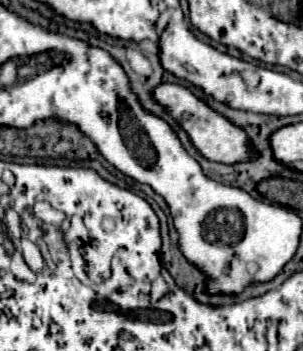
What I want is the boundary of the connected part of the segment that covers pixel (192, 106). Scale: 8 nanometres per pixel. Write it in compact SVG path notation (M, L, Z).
M159 84L153 90L153 100L159 106L163 106L171 114L171 118L187 132L191 144L195 146L195 150L203 158L207 158L211 162L223 162L223 164L235 164L235 162L255 158L255 152L251 152L251 148L249 148L247 134L239 126L235 126L233 122L225 120L221 114L211 110L205 102L195 98L185 86L181 86L181 84Z

